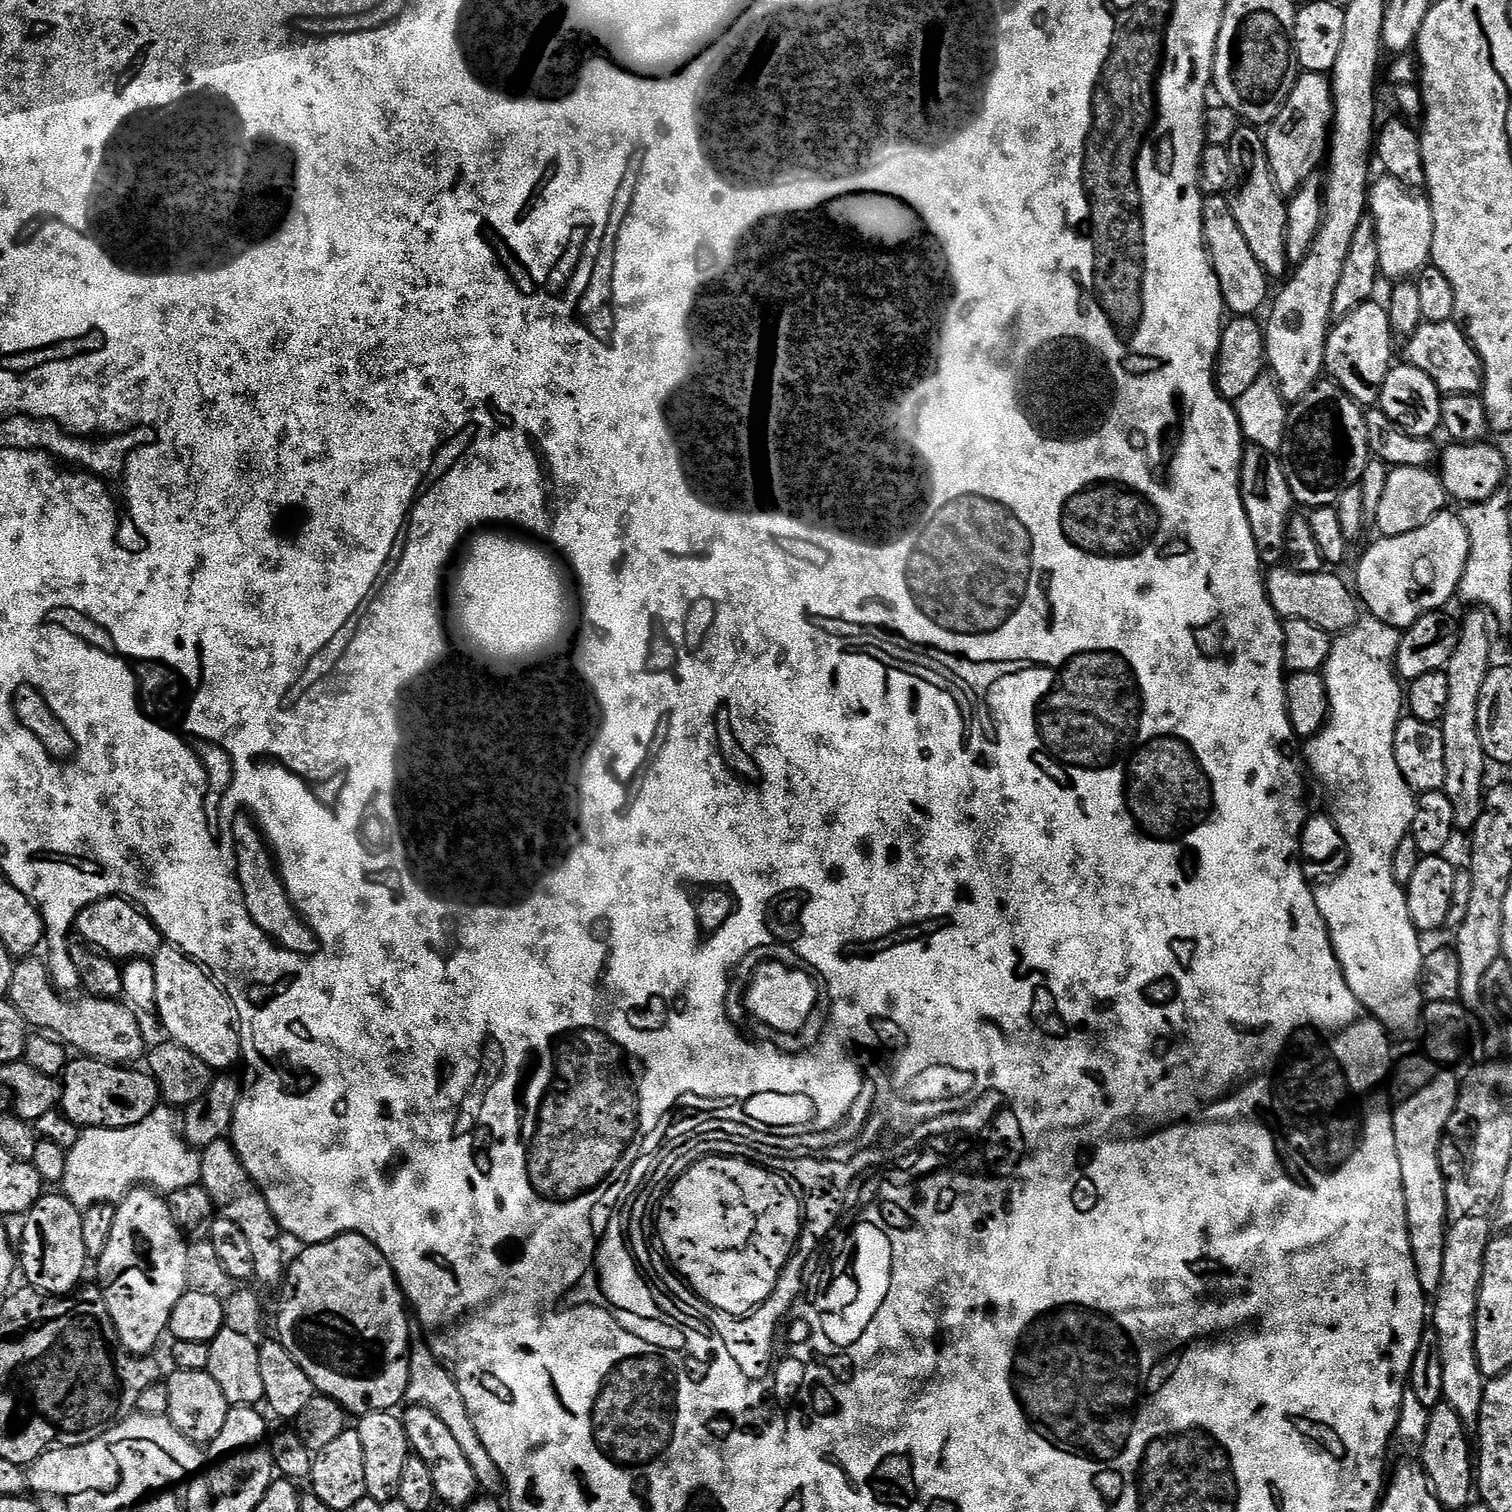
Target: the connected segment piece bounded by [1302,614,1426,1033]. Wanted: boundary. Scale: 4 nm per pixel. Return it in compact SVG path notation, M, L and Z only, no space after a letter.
M1364 614L1348 631L1333 639L1330 658L1326 658L1322 669L1328 695L1328 721L1302 748L1307 771L1311 775L1313 772L1332 791L1330 815L1342 834L1348 856L1348 865L1333 880L1315 885L1316 905L1326 922L1332 949L1336 951L1350 990L1365 1013L1393 1033L1419 1029L1421 1012L1426 1005L1420 993L1420 971L1425 953L1425 949L1420 948L1422 936L1412 924L1407 891L1394 878L1394 854L1398 842L1409 835L1417 797L1406 778L1402 778L1402 770L1398 770L1398 762L1394 759L1394 730L1406 708L1406 692L1396 674L1396 651L1401 635L1401 629L1391 628L1378 618Z

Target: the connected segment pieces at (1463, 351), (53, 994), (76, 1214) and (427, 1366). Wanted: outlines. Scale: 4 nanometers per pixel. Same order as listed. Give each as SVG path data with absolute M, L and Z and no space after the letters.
M1421 323L1420 327L1407 337L1403 359L1422 370L1444 394L1473 394L1481 391L1484 383L1484 368L1480 364L1480 356L1472 341L1464 334L1459 323L1446 324Z
M24 958L13 967L10 986L8 987L7 999L22 1014L25 1024L36 1030L43 1030L53 1037L59 1038L69 1049L83 1054L85 1057L94 1060L106 1060L110 1064L117 1066L128 1066L145 1055L144 1036L140 1033L141 1017L120 1000L103 1000L97 996L81 995L81 1000L72 1000L76 998L65 998L57 991L48 976L47 966L43 959Z
M41 1195L36 1205L29 1208L24 1220L24 1233L18 1240L18 1268L29 1285L50 1296L67 1296L81 1287L84 1267L90 1264L86 1241L82 1239L81 1209L75 1208L68 1197Z
M427 1339L411 1341L408 1350L410 1362L410 1378L408 1379L409 1405L417 1404L442 1418L444 1425L450 1430L451 1436L462 1446L462 1454L466 1454L466 1462L474 1470L474 1478L480 1483L481 1489L488 1494L496 1494L504 1488L504 1475L498 1470L494 1458L482 1446L482 1438L478 1438L478 1430L474 1430L474 1422L470 1418L470 1410L466 1410L466 1402L462 1398L462 1390L458 1390L456 1380L448 1370L448 1365L441 1362Z

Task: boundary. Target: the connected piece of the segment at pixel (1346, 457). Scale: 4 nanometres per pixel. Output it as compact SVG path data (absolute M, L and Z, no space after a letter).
M1331 382L1317 383L1289 407L1278 455L1297 505L1305 504L1308 510L1330 508L1347 488L1359 485L1370 459L1364 414L1353 396Z

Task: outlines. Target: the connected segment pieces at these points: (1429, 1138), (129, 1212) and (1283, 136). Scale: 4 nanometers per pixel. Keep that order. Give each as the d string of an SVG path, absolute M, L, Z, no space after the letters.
M1416 1056L1404 1064L1404 1073L1400 1084L1404 1087L1404 1097L1395 1101L1392 1114L1392 1129L1398 1150L1398 1162L1402 1166L1402 1186L1406 1194L1408 1211L1408 1233L1412 1243L1412 1257L1420 1285L1425 1294L1435 1294L1442 1278L1442 1254L1444 1253L1444 1234L1448 1227L1448 1190L1444 1184L1444 1172L1440 1169L1440 1139L1444 1136L1444 1127L1453 1123L1456 1115L1456 1098L1460 1094L1460 1084L1454 1073L1441 1066L1432 1058Z
M137 1186L130 1188L128 1192L116 1204L116 1213L114 1214L114 1227L110 1230L110 1242L106 1242L106 1250L98 1257L98 1264L100 1264L100 1281L98 1287L104 1301L106 1302L106 1310L110 1310L110 1318L116 1327L116 1336L120 1339L120 1344L127 1352L132 1353L133 1356L144 1356L148 1351L155 1346L160 1340L160 1335L165 1335L168 1332L168 1319L174 1310L174 1306L182 1299L188 1288L186 1282L186 1250L188 1244L186 1243L185 1233L180 1231L180 1227L174 1222L174 1218L168 1209L167 1199L161 1193L147 1187Z
M1304 72L1297 75L1294 90L1286 98L1286 102L1278 110L1271 124L1267 125L1263 133L1264 149L1268 155L1268 165L1272 171L1274 182L1281 194L1294 194L1308 180L1317 175L1316 167L1323 165L1326 153L1330 147L1330 133L1332 130L1332 85L1327 75L1319 72Z

